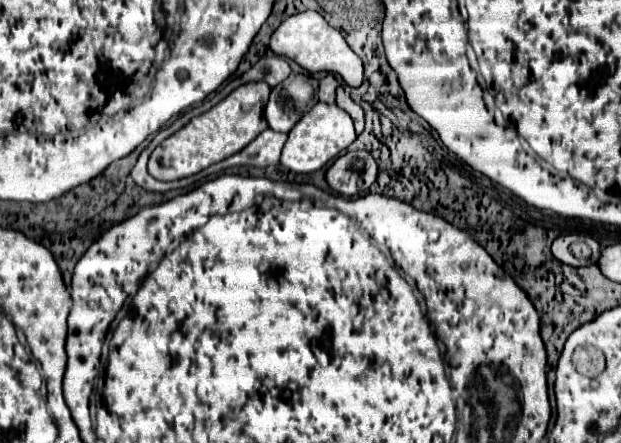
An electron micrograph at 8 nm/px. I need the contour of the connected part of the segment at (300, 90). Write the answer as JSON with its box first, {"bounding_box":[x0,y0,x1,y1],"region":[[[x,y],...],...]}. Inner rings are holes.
{"bounding_box":[264,74,318,132],"region":[[[290,74],[282,84],[272,88],[264,116],[272,130],[290,132],[292,126],[310,110],[316,100],[318,80],[312,74]]]}

